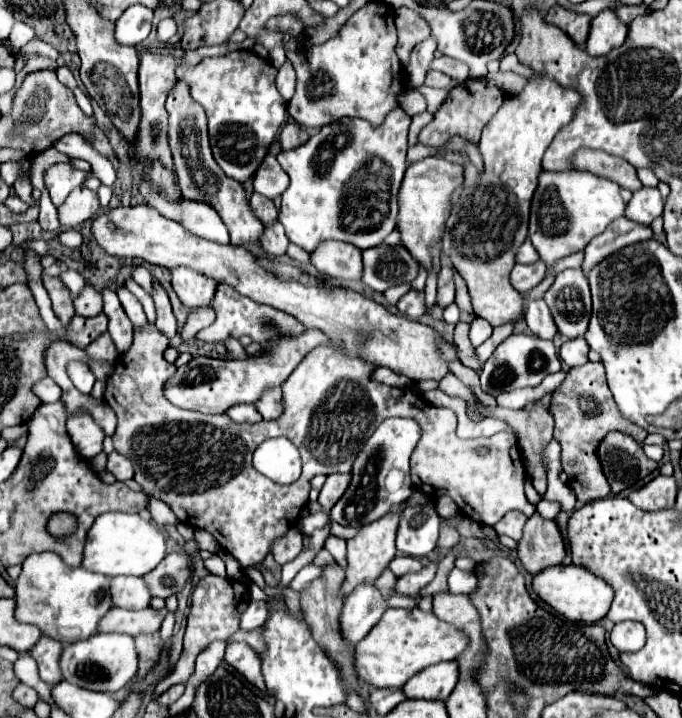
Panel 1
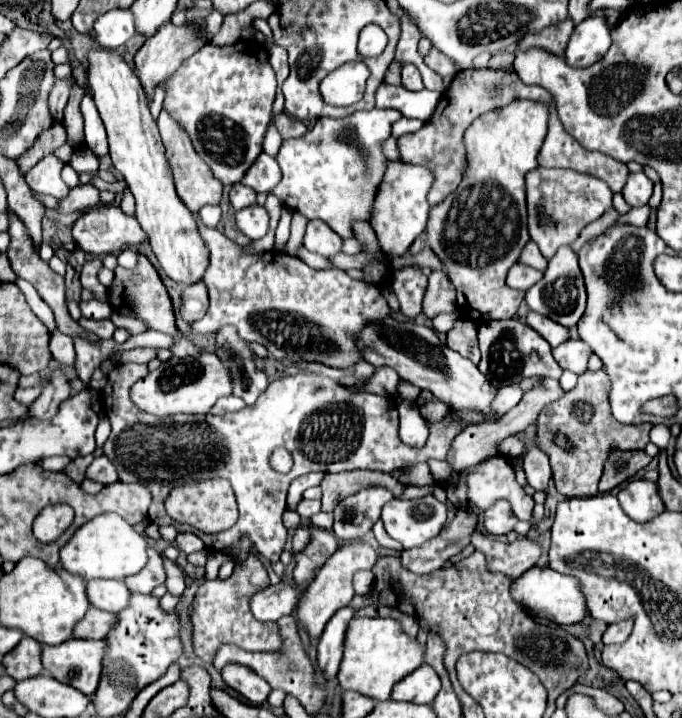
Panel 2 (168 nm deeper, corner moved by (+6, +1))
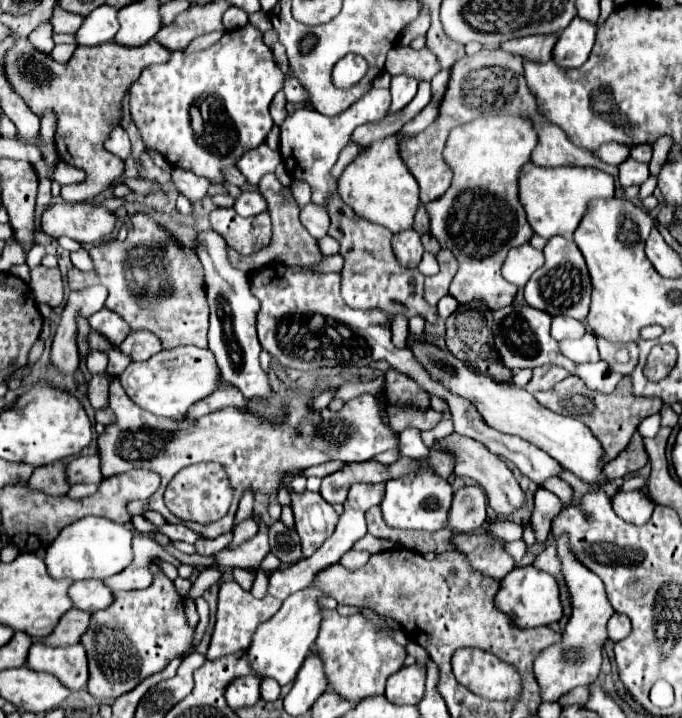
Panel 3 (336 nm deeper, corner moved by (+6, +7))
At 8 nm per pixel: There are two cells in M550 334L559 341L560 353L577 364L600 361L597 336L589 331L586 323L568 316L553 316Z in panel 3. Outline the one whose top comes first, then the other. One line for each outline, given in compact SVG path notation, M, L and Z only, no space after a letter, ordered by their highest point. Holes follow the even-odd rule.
M553 316L550 327L550 334L555 341L565 339L578 339L587 332L586 323L579 322L568 316Z
M587 330L578 339L565 339L559 341L560 353L577 364L596 363L600 361L597 346L597 336Z

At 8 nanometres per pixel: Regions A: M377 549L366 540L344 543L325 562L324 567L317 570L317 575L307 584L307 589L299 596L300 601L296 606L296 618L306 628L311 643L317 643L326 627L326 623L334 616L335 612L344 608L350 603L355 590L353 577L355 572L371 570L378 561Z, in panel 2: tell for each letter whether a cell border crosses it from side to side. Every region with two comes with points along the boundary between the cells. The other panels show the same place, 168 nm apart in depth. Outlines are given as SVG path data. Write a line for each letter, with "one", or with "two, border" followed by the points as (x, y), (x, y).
A: one

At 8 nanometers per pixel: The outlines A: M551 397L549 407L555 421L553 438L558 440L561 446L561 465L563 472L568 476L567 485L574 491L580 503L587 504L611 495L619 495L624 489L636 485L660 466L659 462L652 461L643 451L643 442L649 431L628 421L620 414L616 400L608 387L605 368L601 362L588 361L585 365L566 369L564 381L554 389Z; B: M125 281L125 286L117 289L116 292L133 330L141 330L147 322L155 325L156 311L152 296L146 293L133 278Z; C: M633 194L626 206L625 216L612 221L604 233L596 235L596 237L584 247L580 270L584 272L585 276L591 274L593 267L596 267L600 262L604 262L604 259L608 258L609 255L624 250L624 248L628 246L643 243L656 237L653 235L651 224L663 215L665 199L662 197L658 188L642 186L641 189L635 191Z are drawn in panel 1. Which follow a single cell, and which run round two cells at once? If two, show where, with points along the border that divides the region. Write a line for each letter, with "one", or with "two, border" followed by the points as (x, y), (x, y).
A: two, border (642, 444), (620, 430), (610, 430), (599, 441), (595, 454), (611, 494)
B: two, border (125, 286), (141, 304), (147, 321)
C: two, border (625, 216), (640, 225), (650, 226)

